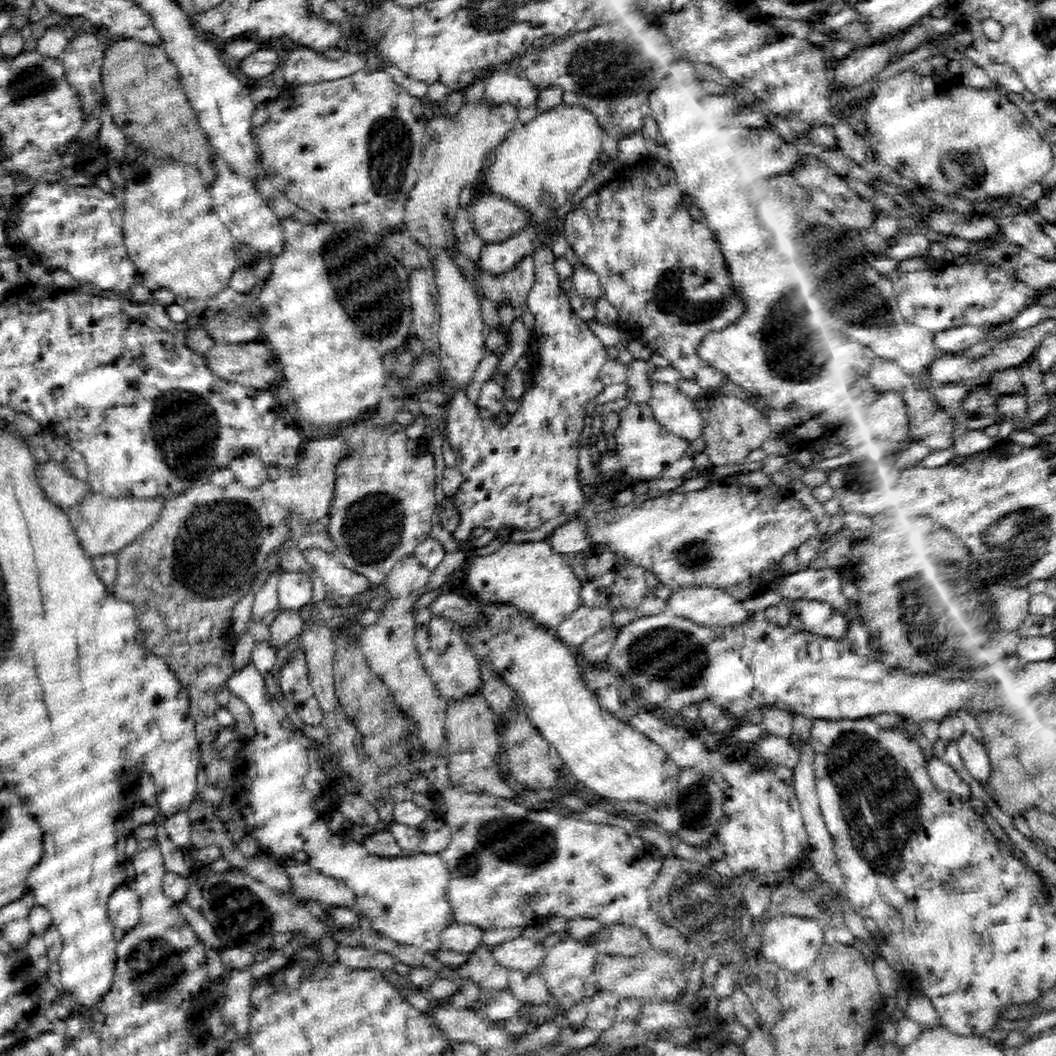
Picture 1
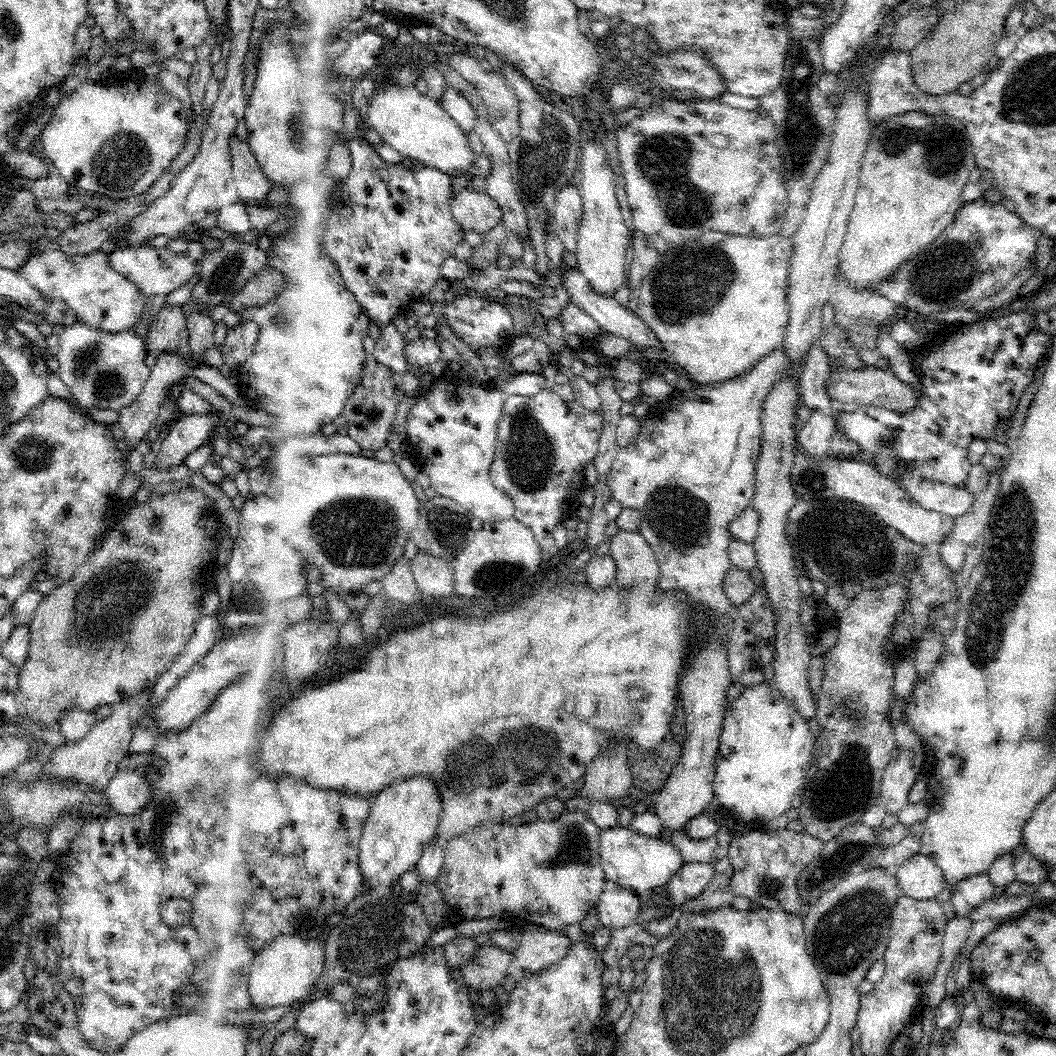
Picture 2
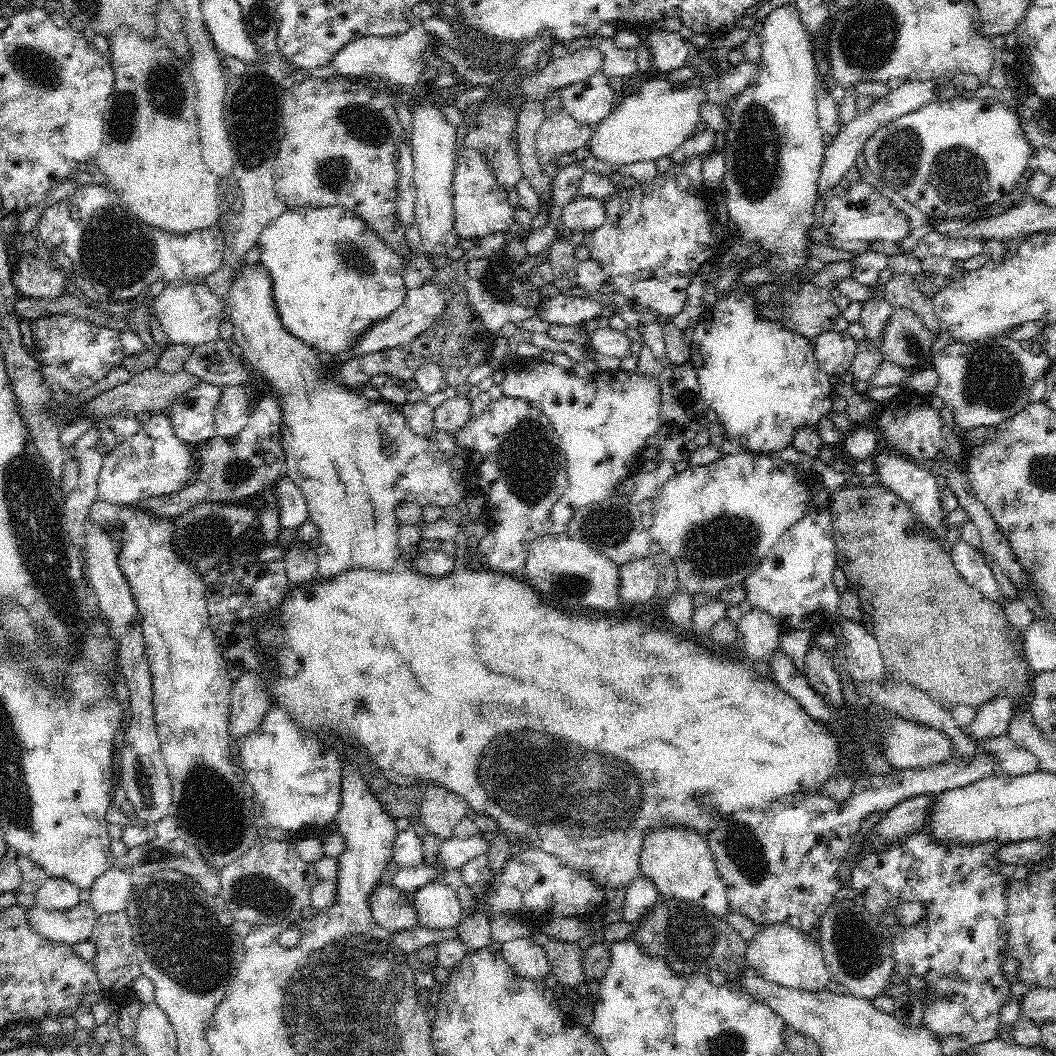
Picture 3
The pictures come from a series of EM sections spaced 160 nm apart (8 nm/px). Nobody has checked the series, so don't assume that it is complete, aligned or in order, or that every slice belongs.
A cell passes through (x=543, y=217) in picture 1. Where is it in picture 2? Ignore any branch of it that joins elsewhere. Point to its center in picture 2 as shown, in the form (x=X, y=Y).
(x=413, y=126)

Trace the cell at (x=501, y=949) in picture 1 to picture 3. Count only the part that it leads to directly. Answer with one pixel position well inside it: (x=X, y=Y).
(x=524, y=955)

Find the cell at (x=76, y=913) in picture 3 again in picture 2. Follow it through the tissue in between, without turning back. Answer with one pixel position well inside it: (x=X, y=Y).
(x=996, y=908)

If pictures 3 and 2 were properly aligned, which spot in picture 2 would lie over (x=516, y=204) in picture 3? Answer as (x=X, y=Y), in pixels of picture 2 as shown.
(x=520, y=206)

